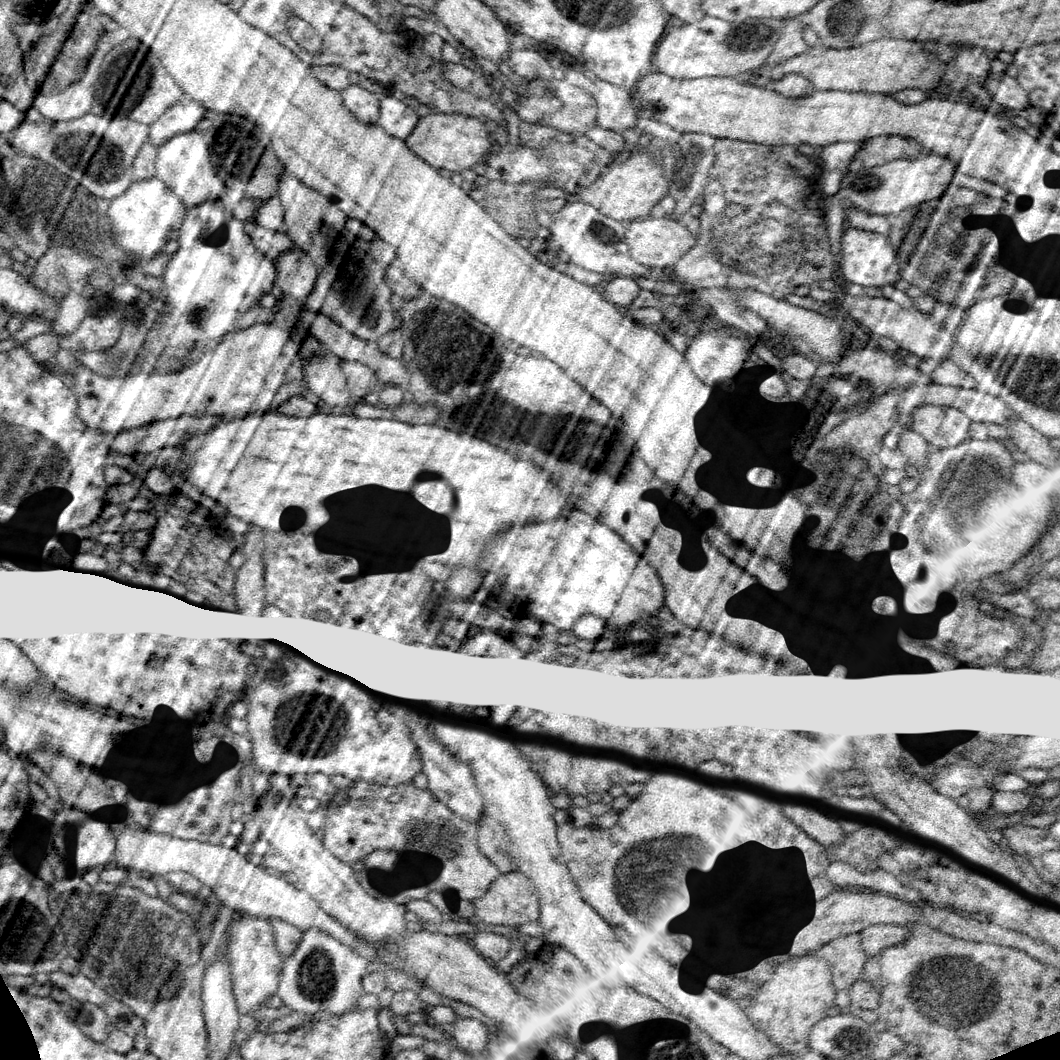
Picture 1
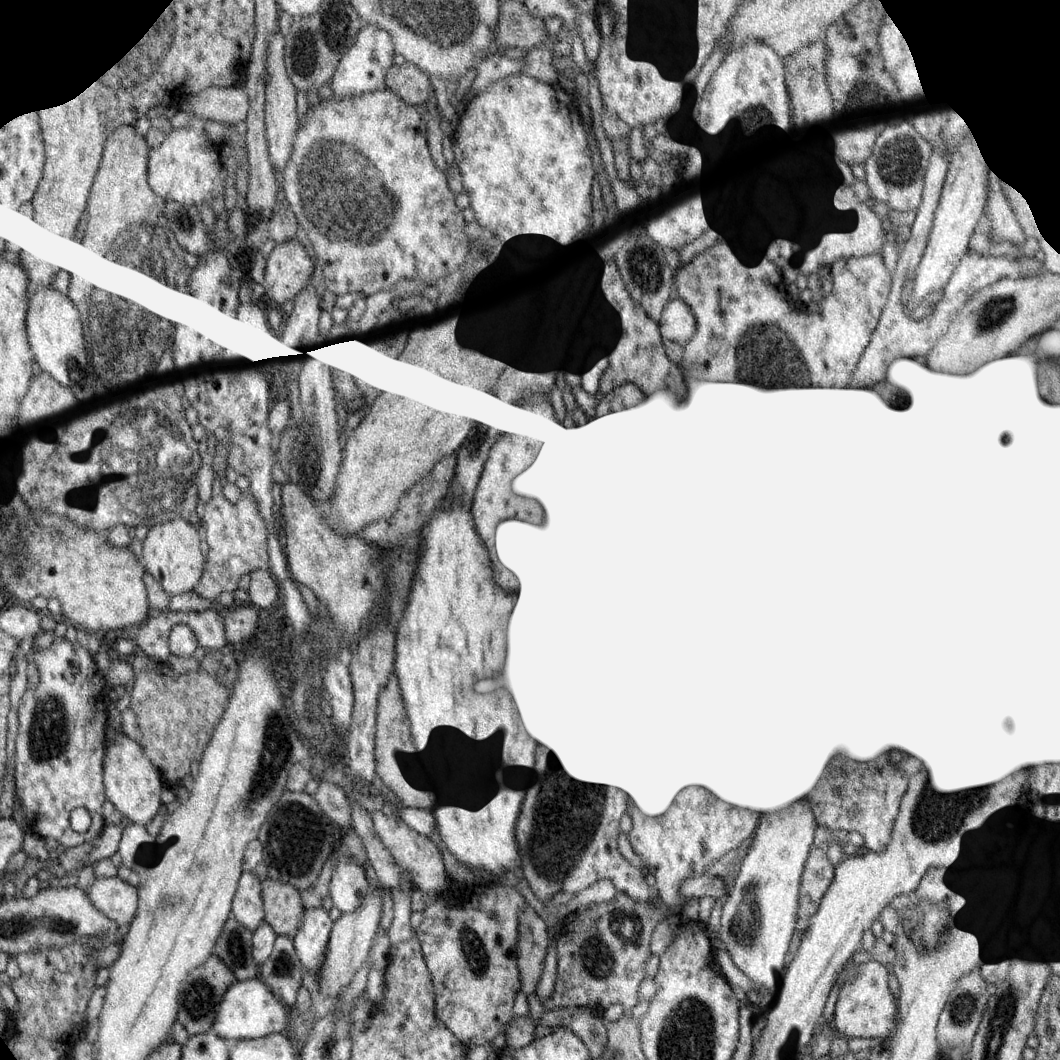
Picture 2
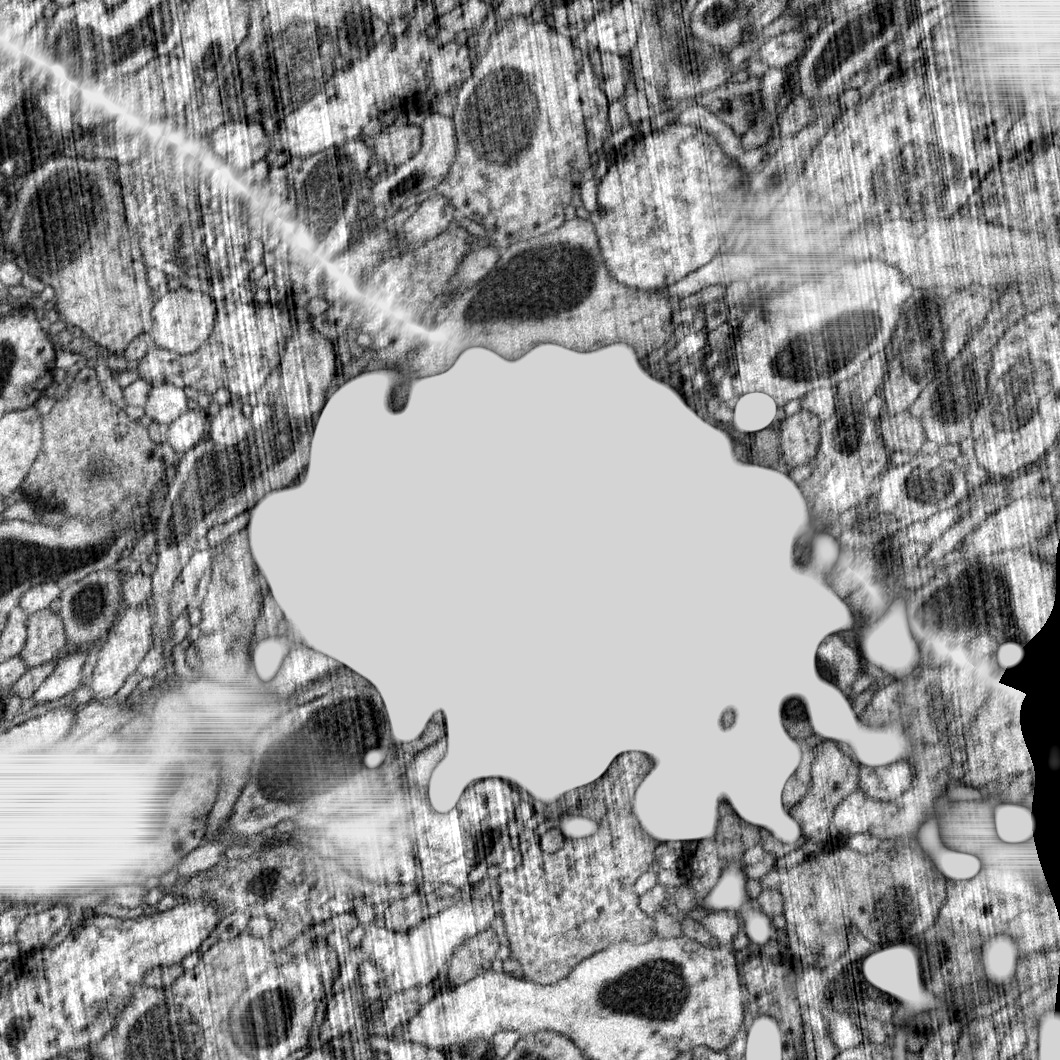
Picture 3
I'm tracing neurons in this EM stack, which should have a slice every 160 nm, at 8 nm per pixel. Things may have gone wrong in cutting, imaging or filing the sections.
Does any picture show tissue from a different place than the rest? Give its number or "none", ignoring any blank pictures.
none

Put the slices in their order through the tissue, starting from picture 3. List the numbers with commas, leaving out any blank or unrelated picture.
3, 2, 1

